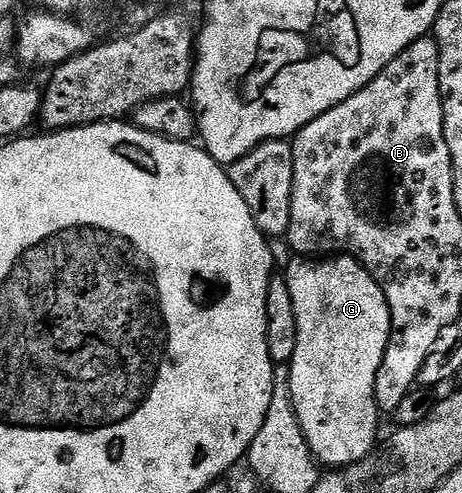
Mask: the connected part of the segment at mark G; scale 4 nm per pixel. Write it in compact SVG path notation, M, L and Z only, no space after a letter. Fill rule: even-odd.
M355 258L292 259L285 277L297 316L297 352L289 363L293 408L312 454L324 467L356 466L380 441L375 377L391 339L389 304L377 280Z

